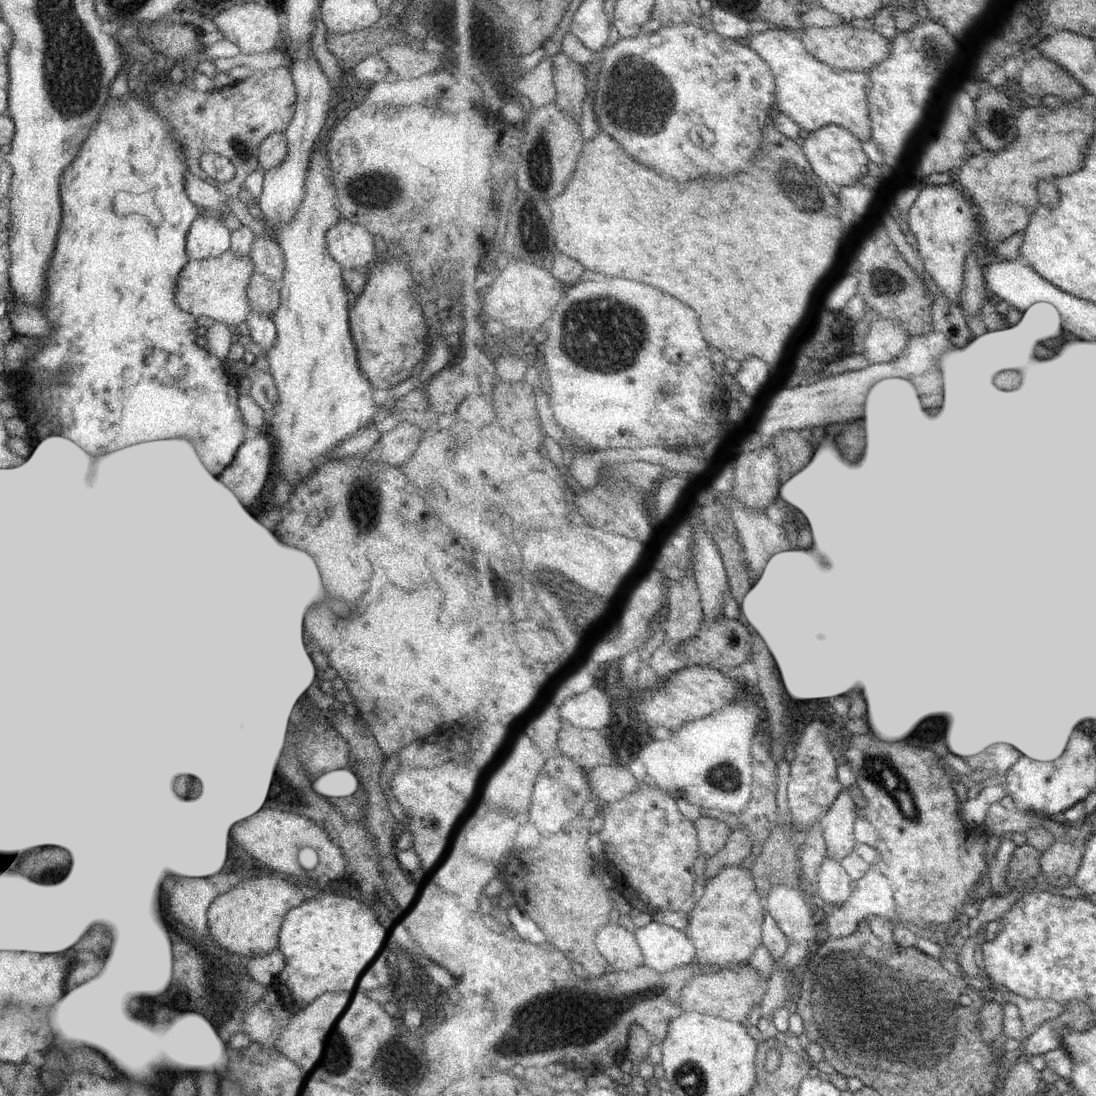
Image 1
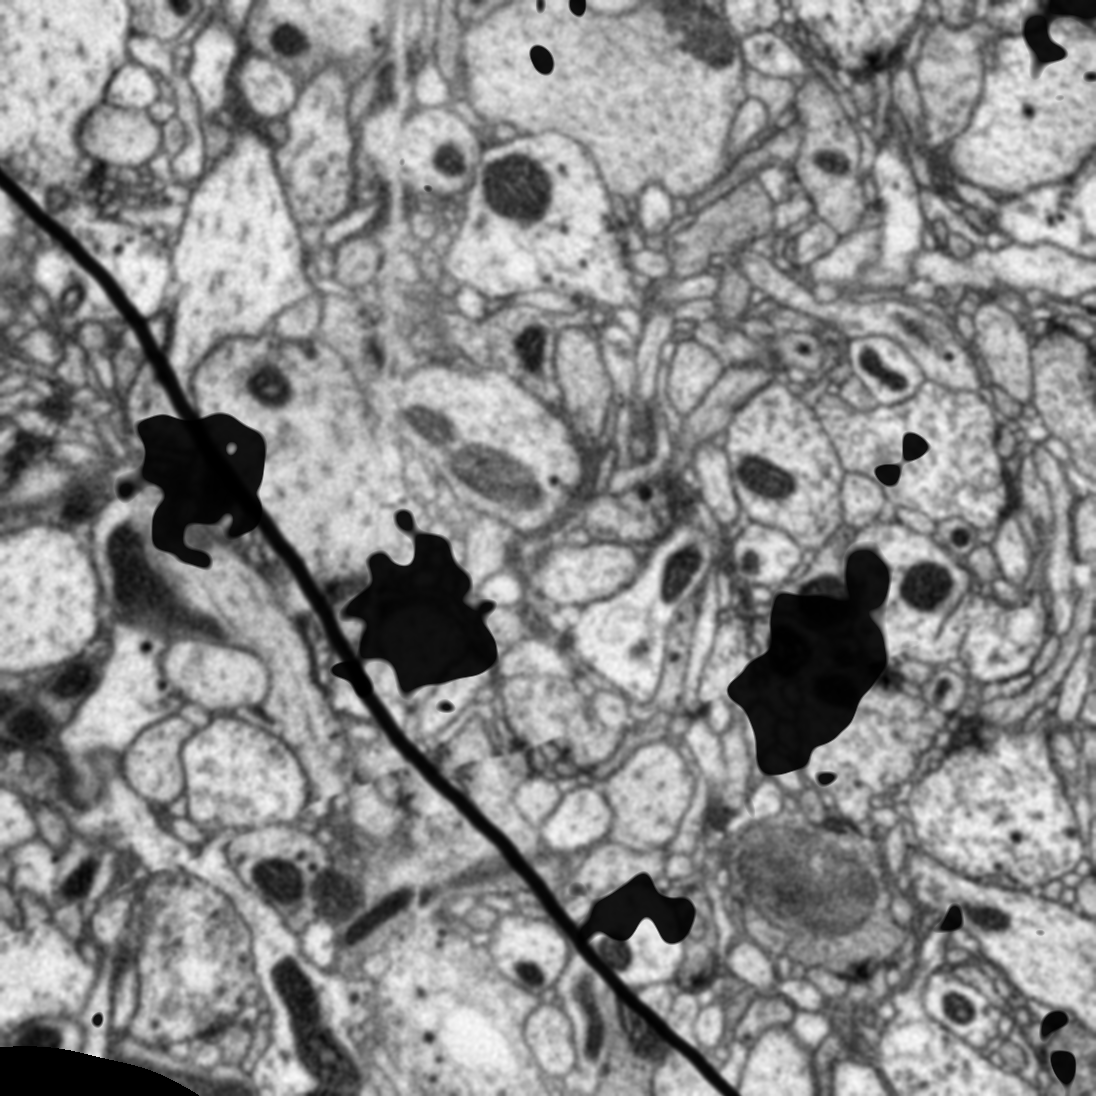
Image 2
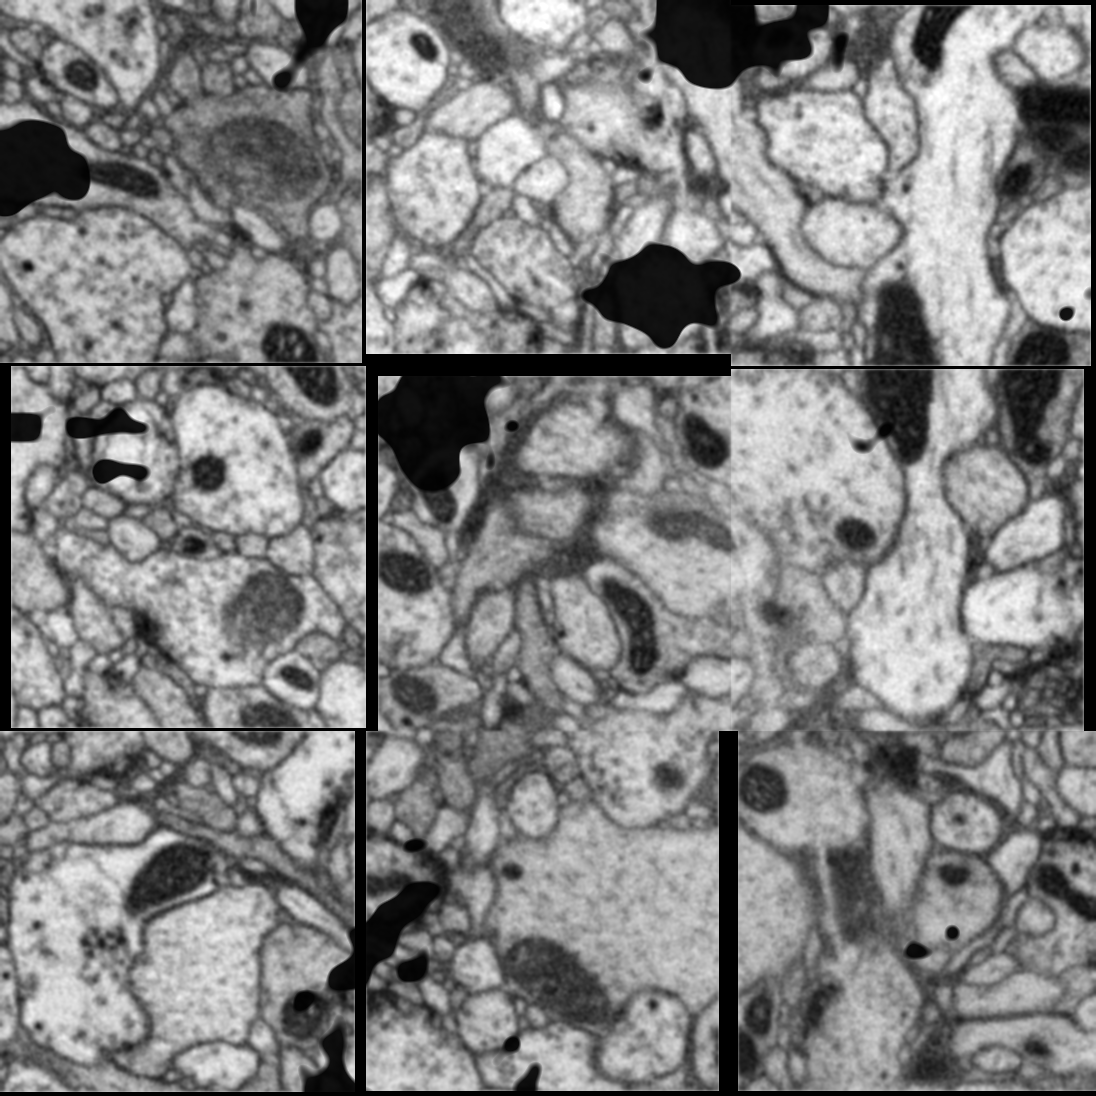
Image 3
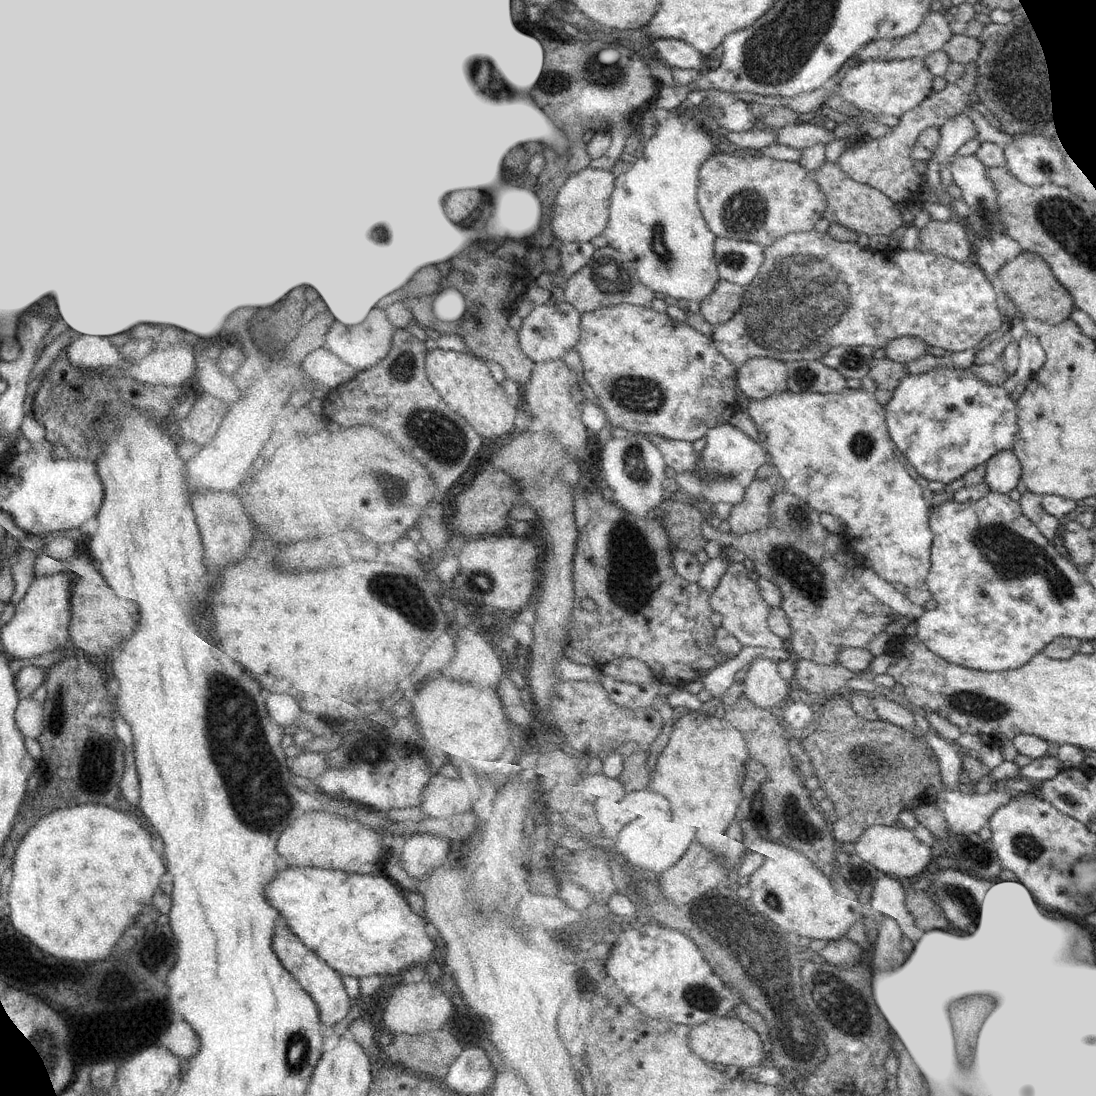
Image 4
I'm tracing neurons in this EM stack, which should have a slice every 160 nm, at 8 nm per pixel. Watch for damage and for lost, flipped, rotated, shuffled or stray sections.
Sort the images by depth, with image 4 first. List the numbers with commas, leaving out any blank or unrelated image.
4, 3, 2, 1

